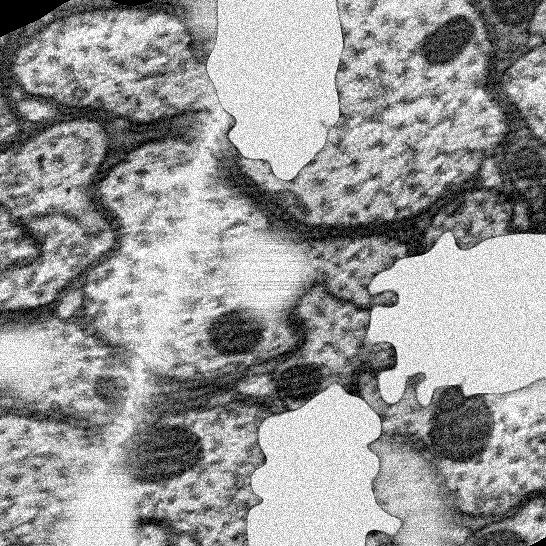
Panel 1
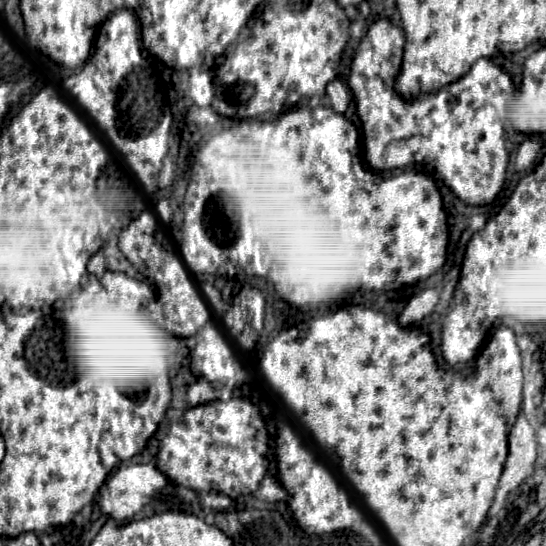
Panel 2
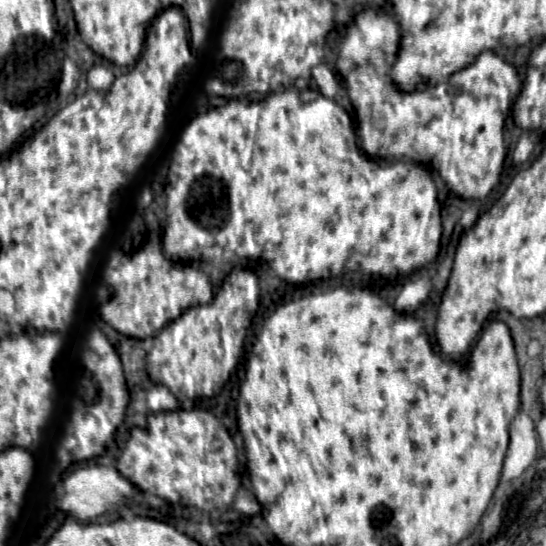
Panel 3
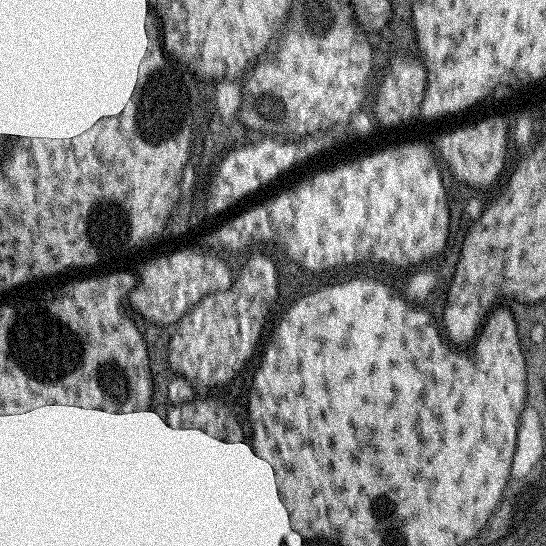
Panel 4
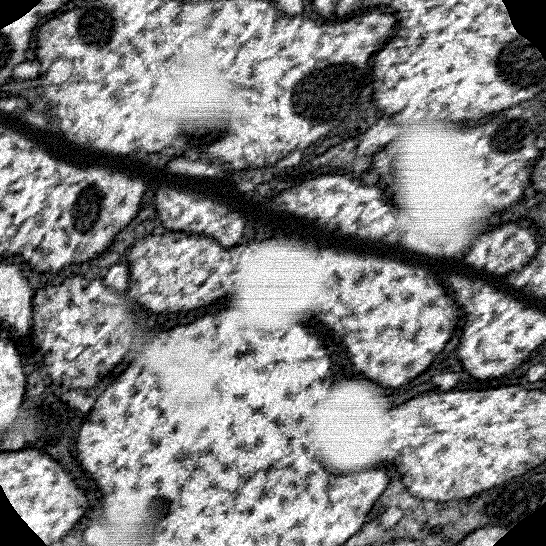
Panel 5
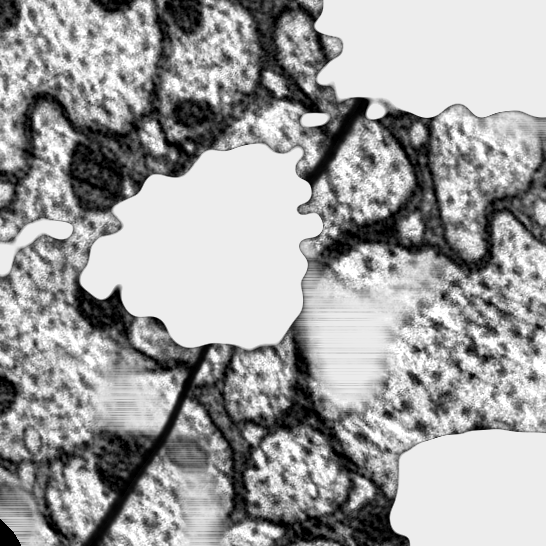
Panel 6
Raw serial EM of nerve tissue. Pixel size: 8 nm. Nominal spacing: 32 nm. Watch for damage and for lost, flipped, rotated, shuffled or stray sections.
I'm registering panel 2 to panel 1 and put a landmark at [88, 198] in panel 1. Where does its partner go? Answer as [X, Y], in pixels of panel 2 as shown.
[423, 158]

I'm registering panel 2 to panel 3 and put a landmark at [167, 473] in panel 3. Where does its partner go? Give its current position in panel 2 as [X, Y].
[201, 466]

